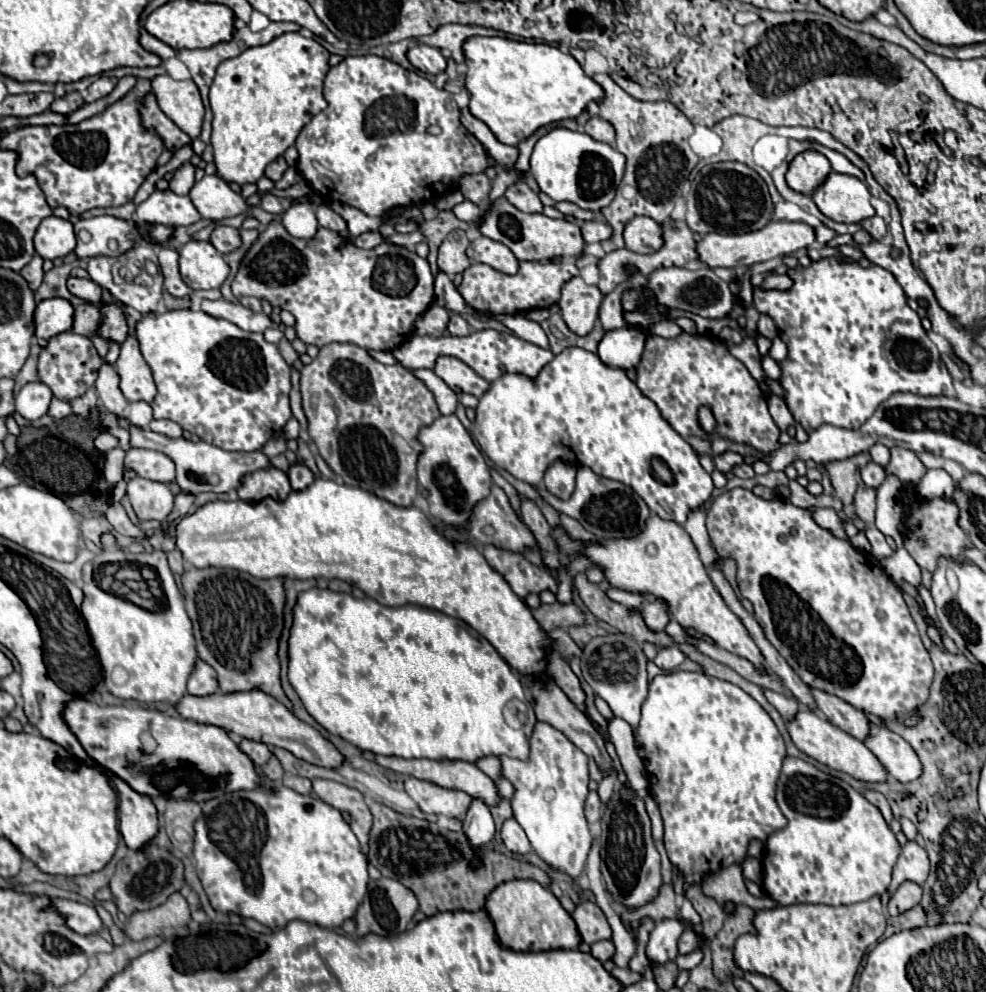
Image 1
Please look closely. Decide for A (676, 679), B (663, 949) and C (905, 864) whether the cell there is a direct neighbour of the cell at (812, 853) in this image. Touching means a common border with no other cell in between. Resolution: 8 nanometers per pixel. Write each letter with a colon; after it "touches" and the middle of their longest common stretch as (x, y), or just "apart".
A: touches (777, 802)
B: apart
C: touches (892, 870)

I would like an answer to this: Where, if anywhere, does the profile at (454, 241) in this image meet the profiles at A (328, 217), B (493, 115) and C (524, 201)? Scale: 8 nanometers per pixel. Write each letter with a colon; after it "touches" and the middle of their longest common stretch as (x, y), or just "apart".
A: apart
B: apart
C: apart

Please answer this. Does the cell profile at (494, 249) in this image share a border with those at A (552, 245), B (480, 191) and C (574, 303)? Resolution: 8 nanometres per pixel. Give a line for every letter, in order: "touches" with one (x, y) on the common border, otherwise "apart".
A: touches (501, 243)
B: apart
C: apart

